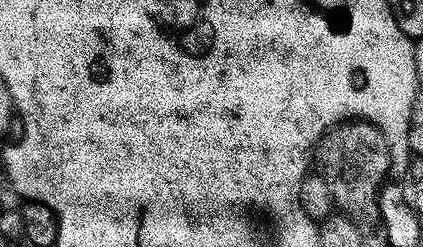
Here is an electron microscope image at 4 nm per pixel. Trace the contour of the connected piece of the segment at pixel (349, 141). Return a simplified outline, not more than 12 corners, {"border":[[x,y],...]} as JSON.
{"border":[[366,119],[330,127],[317,159],[334,206],[380,222],[391,145]]}

